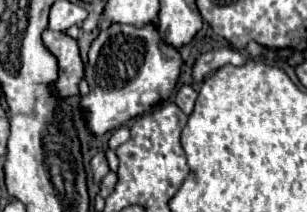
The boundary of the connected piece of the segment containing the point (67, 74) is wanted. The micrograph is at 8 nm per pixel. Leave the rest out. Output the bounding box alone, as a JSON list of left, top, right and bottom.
[42,30,84,98]

